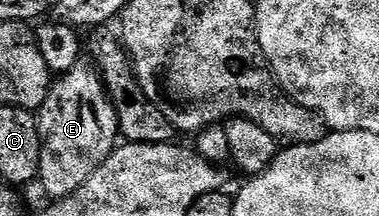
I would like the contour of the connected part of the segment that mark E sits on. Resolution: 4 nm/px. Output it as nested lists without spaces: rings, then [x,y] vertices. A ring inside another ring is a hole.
[[[91,64],[74,66],[67,74],[60,74],[52,81],[49,96],[37,111],[37,121],[39,138],[43,141],[37,182],[43,185],[51,200],[77,192],[110,156],[120,137],[113,104],[107,98],[99,71]]]

